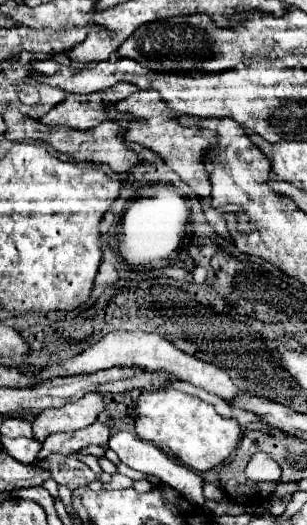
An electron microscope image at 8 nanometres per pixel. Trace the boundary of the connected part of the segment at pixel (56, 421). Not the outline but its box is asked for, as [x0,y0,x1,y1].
[33,393,103,441]

